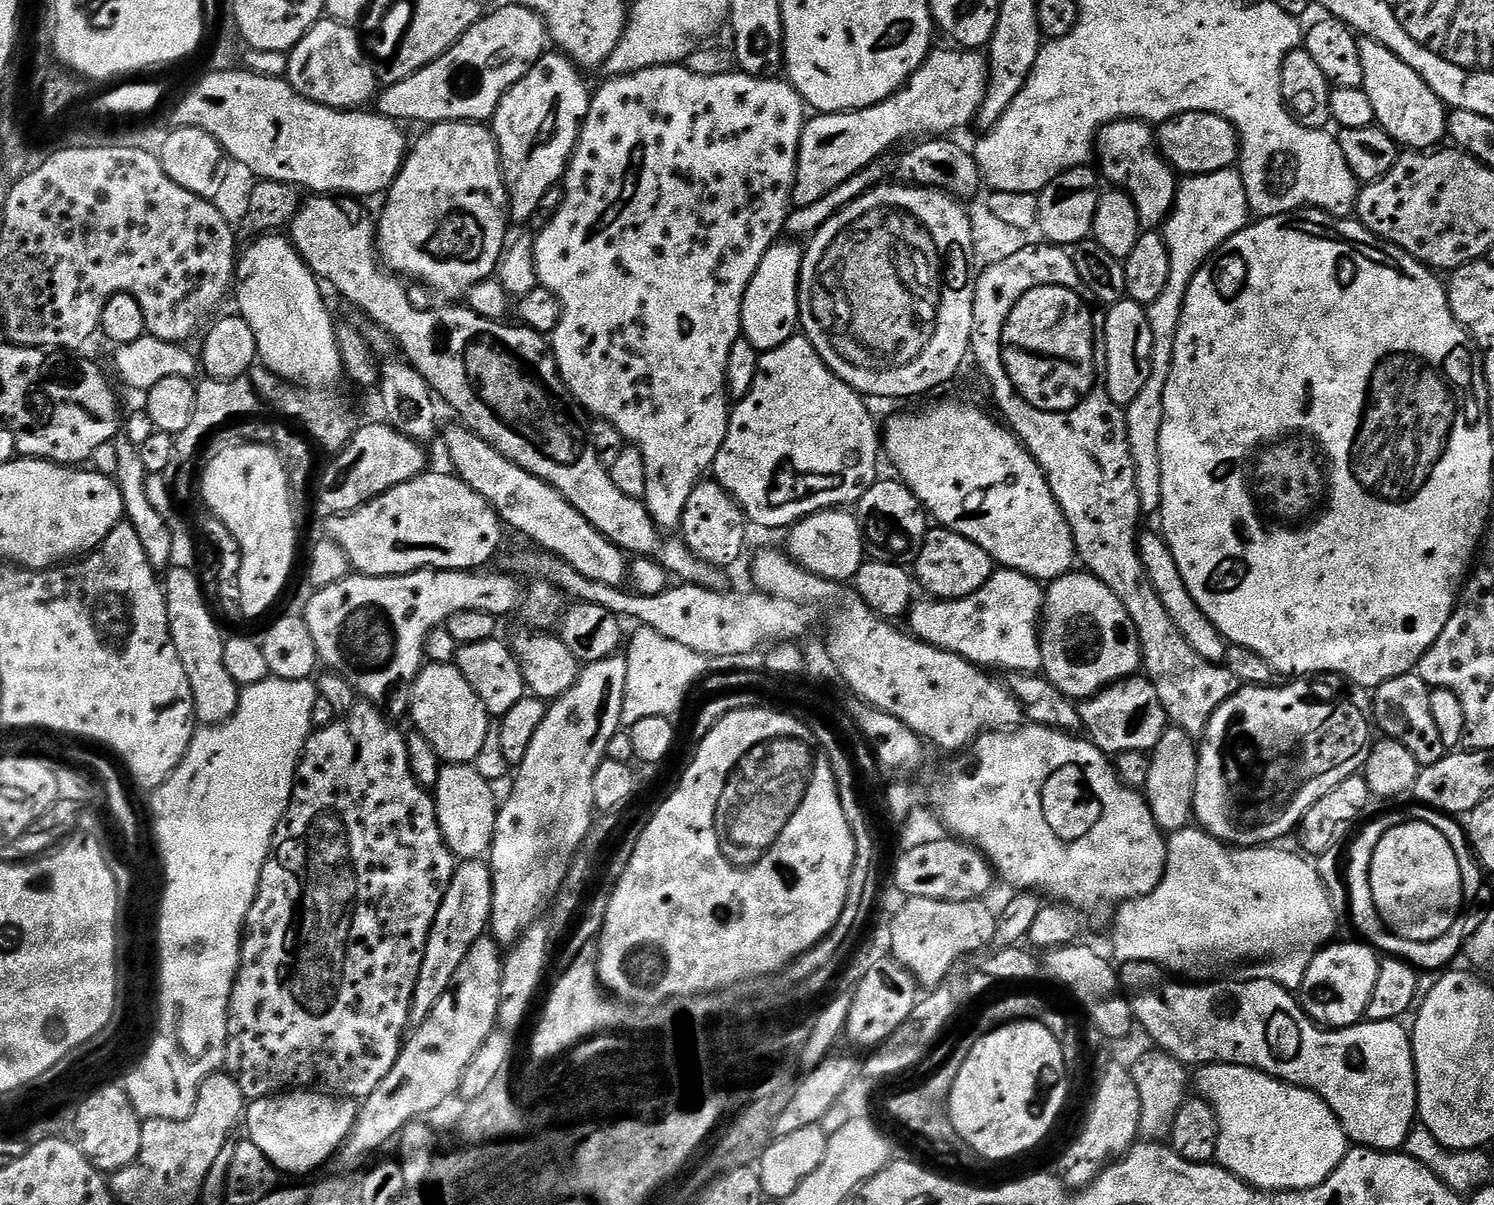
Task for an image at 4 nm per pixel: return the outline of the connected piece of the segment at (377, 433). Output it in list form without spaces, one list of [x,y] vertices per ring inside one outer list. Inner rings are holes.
[[[387,422],[360,426],[352,440],[328,460],[328,469],[319,473],[320,504],[328,514],[343,514],[378,498],[402,482],[423,476],[429,467],[428,456],[417,441],[406,438]]]

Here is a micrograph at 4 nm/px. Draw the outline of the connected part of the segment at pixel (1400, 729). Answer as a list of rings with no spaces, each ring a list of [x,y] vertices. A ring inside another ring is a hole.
[[[1419,674],[1390,678],[1378,685],[1371,693],[1371,719],[1374,721],[1375,727],[1379,731],[1381,728],[1384,731],[1381,733],[1387,739],[1402,742],[1402,746],[1406,746],[1406,750],[1410,750],[1410,754],[1414,754],[1414,758],[1421,768],[1428,768],[1446,755],[1442,737],[1438,735],[1438,726],[1430,711],[1431,693],[1432,689],[1428,687],[1428,683]]]

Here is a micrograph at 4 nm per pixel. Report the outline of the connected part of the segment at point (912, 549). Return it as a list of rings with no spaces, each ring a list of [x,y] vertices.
[[[899,478],[877,479],[854,505],[854,515],[862,530],[864,551],[871,559],[891,564],[915,565],[918,550],[930,527],[930,517],[920,505],[920,499]]]

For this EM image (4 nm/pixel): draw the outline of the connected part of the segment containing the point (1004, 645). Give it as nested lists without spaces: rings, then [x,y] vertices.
[[[1000,568],[966,598],[917,599],[906,613],[906,628],[916,639],[958,654],[985,670],[1001,668],[1004,674],[1036,674],[1042,669],[1040,618],[1044,611],[1044,593],[1041,581]]]

